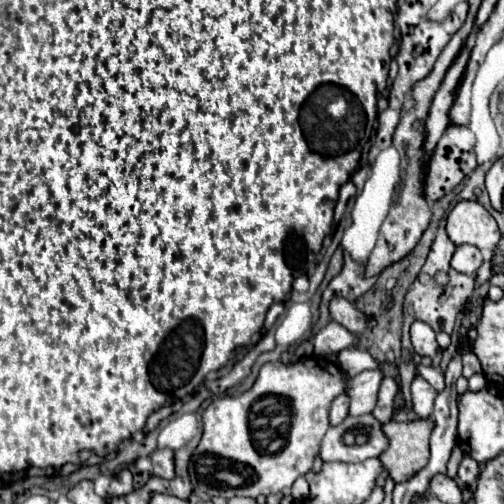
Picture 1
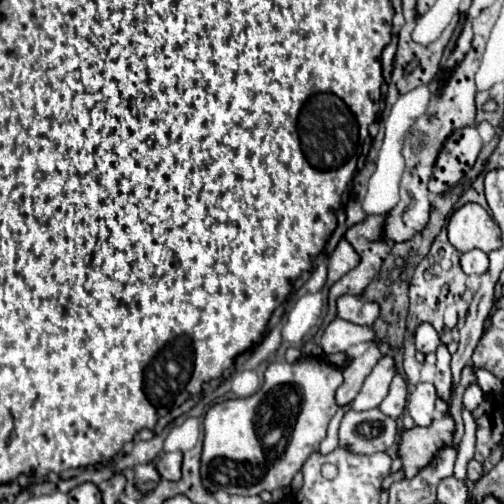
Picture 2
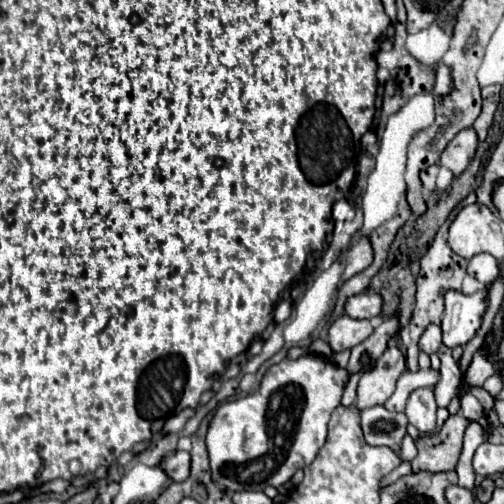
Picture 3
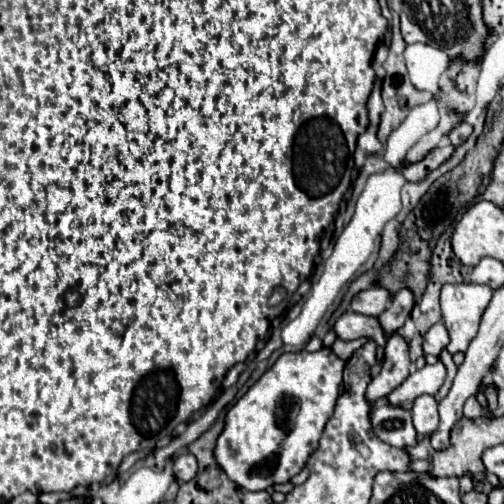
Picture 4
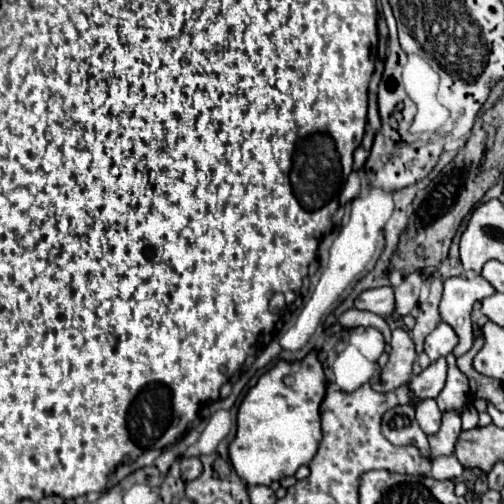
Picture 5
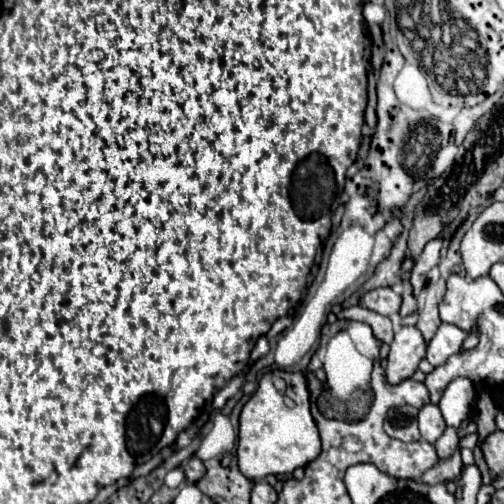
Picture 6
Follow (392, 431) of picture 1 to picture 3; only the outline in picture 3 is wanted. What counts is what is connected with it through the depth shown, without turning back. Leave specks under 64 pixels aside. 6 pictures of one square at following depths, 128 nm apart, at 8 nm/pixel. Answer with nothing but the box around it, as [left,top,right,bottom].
[410,414,468,474]

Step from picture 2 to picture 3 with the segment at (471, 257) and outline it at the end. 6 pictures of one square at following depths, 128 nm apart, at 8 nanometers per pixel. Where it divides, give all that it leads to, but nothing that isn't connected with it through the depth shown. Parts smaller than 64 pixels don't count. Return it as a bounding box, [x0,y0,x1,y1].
[468,254,498,284]

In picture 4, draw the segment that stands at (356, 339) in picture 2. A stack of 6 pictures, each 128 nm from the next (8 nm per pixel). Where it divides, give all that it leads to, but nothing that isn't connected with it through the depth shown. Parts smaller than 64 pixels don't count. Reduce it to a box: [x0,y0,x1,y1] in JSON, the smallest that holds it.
[334,310,386,346]

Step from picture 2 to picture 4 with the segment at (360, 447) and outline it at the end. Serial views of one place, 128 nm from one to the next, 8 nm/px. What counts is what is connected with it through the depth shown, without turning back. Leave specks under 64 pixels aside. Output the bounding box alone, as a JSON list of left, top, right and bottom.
[370,404,416,448]

